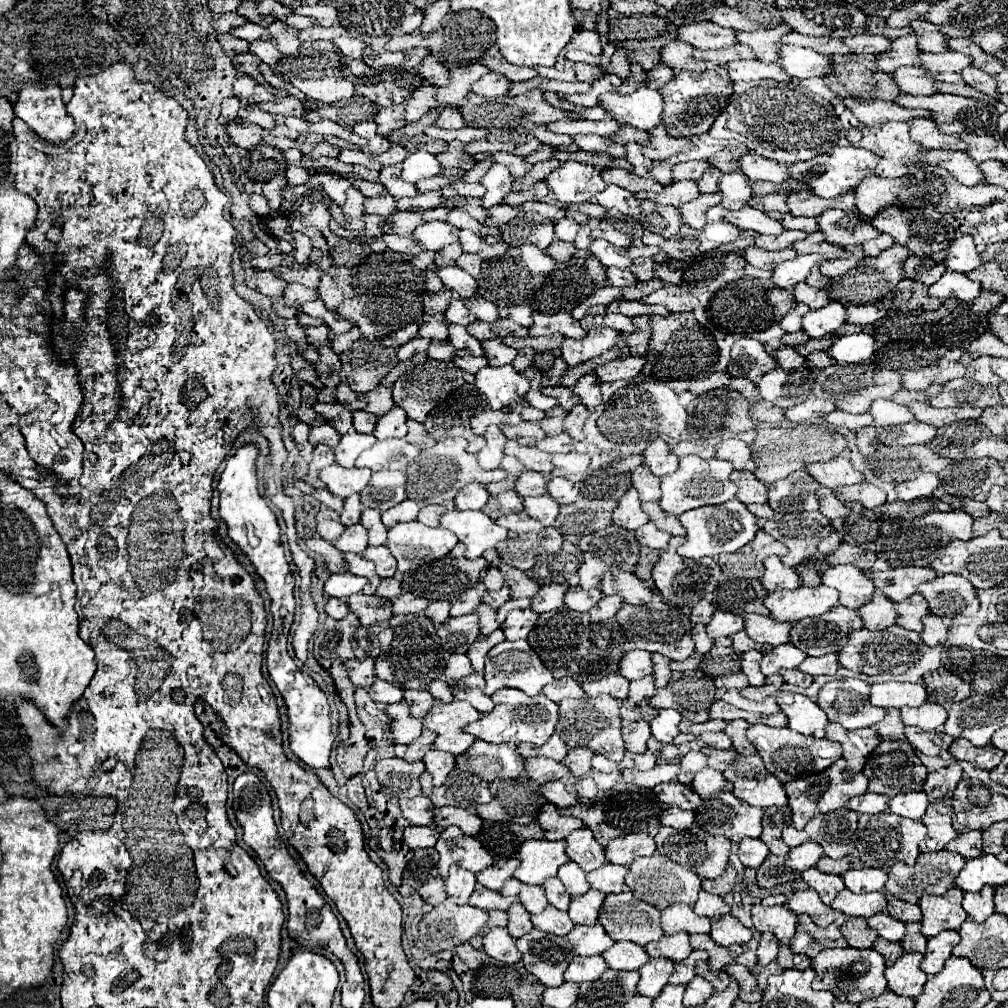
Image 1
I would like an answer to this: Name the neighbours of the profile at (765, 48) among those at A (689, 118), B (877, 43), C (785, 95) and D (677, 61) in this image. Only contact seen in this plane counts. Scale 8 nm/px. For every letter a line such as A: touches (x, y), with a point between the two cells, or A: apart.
A: apart
B: apart
C: apart
D: apart

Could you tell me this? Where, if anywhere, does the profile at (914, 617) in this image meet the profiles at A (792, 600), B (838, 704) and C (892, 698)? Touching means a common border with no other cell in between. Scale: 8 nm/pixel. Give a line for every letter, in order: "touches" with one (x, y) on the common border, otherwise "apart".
A: apart
B: apart
C: apart

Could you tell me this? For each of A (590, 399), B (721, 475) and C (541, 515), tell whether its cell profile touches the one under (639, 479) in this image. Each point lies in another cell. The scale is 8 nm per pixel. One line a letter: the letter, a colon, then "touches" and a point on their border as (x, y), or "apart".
A: apart
B: touches (659, 489)
C: apart

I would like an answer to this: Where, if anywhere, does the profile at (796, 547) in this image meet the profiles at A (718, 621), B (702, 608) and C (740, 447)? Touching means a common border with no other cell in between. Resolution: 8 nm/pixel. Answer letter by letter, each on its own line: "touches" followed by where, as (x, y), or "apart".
A: apart
B: apart
C: apart

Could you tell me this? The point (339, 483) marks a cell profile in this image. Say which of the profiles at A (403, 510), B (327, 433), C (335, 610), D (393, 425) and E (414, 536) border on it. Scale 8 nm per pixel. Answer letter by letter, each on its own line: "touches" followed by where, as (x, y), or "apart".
A: apart
B: apart
C: apart
D: apart
E: apart

